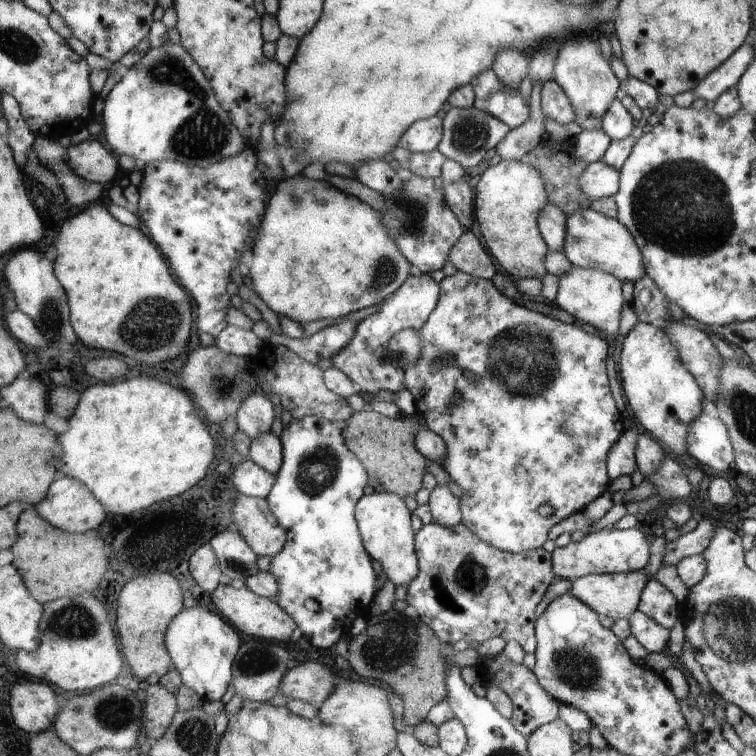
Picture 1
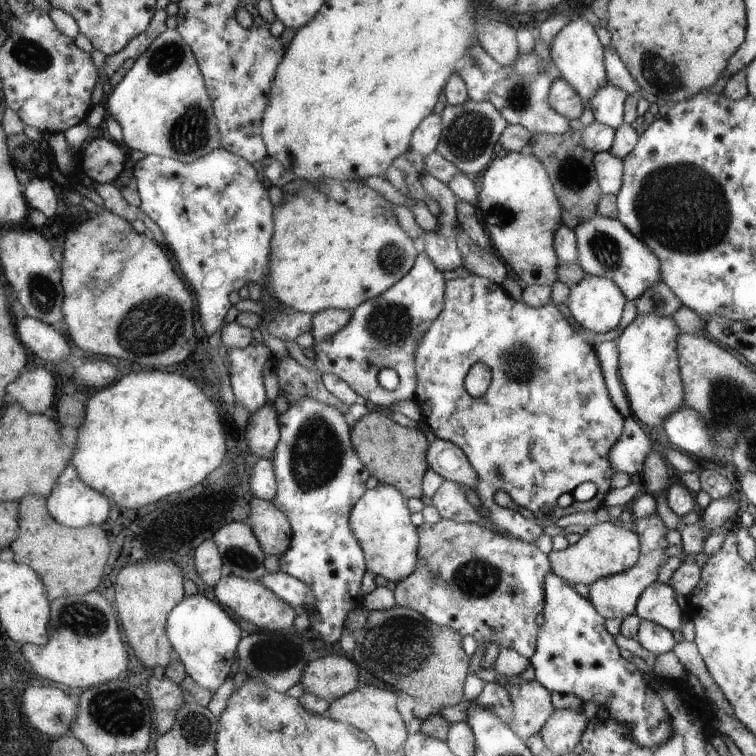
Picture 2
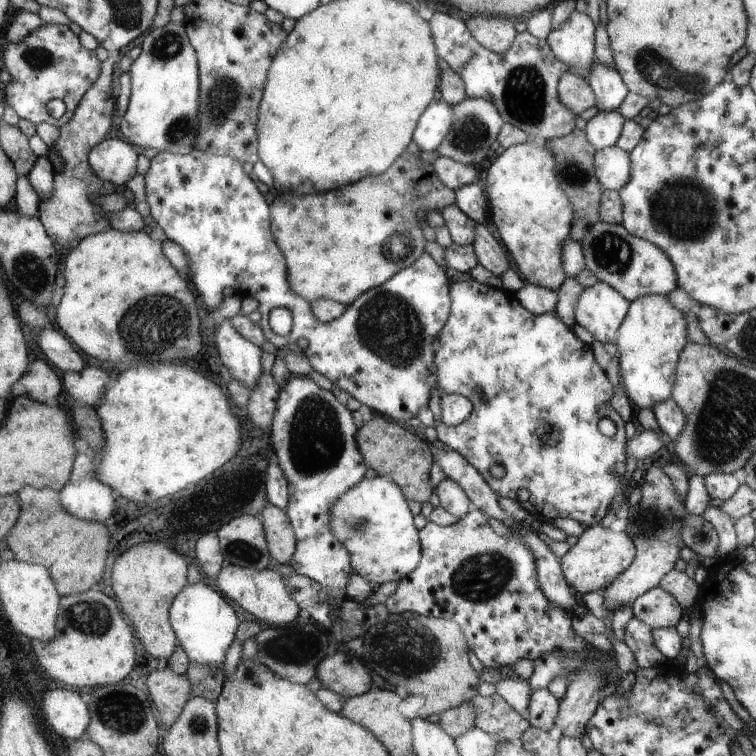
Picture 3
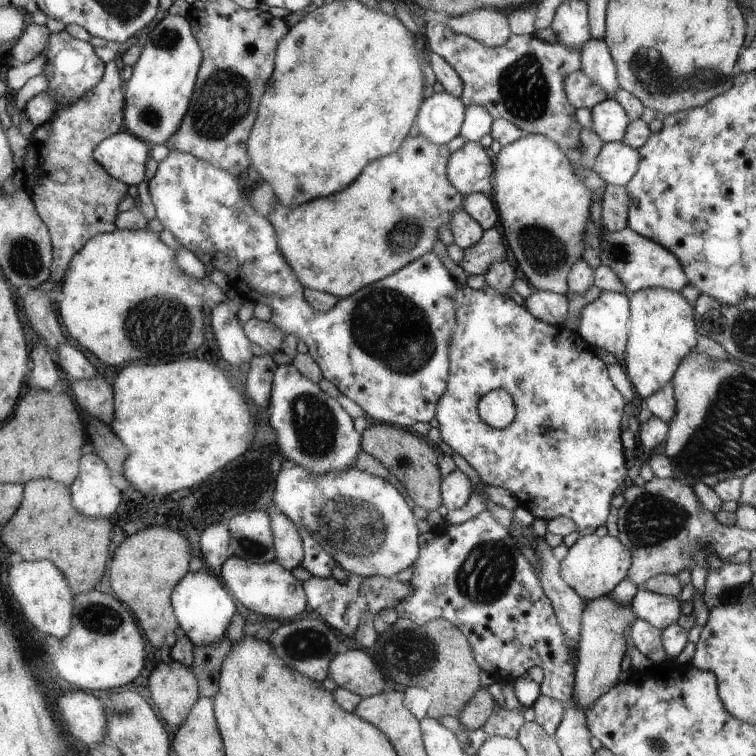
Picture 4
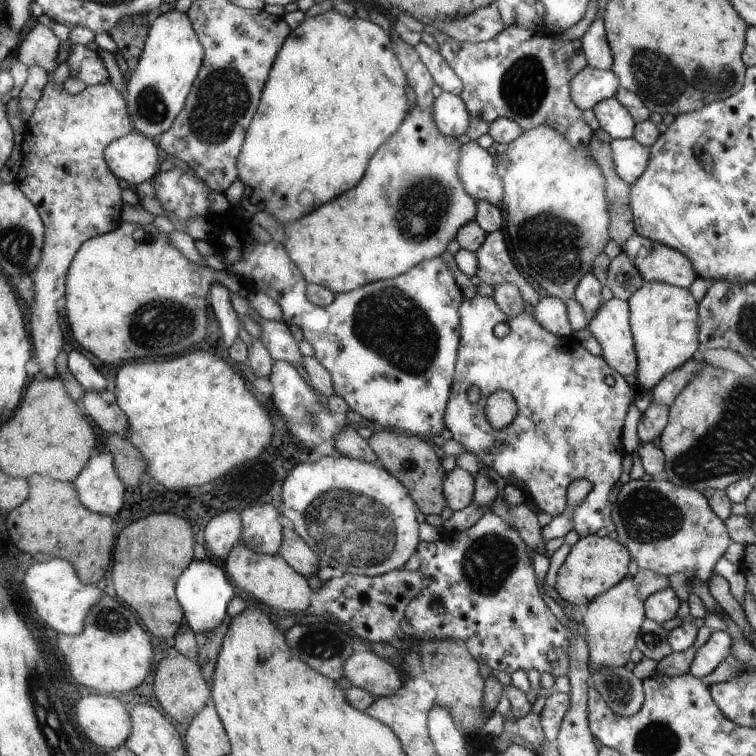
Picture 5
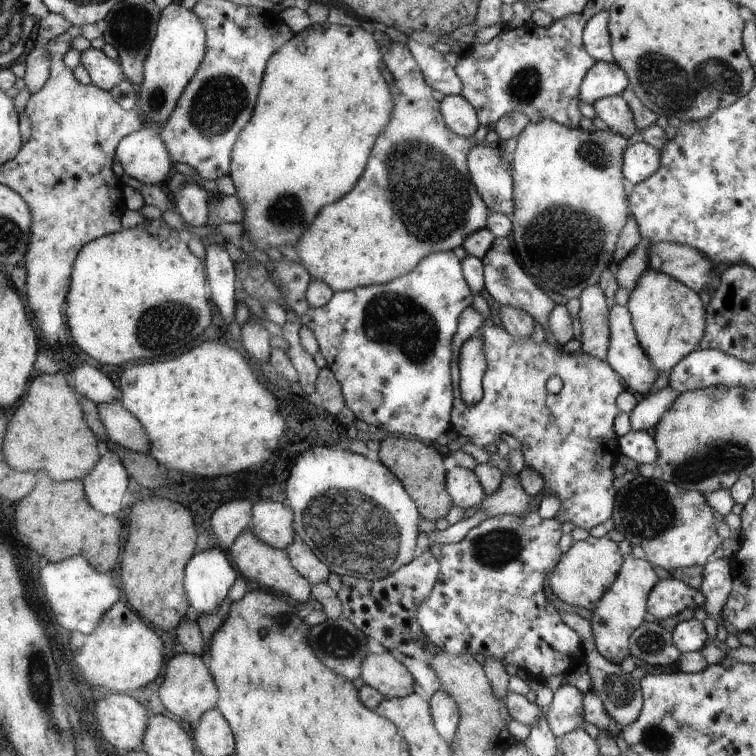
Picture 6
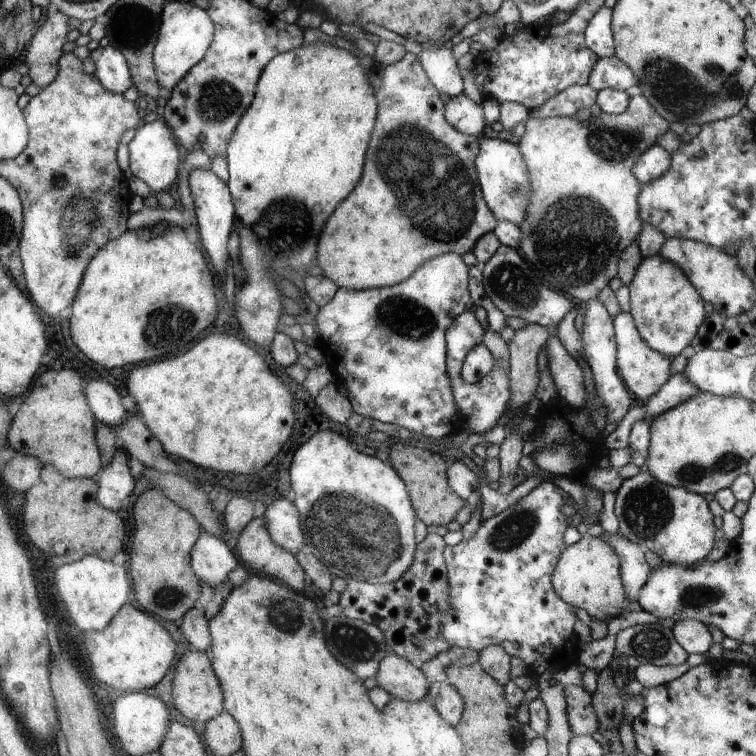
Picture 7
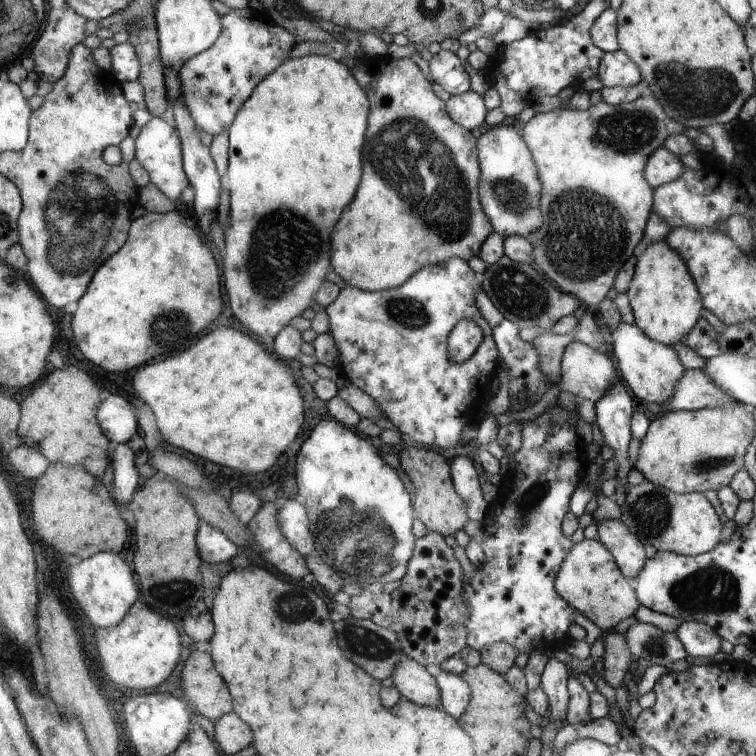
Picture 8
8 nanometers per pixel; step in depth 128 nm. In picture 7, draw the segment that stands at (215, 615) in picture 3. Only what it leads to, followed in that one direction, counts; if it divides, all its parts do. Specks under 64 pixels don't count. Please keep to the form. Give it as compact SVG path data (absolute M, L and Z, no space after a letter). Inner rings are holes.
M203 531L192 552L192 568L201 583L210 586L225 582L227 574L238 564L238 558L221 538Z

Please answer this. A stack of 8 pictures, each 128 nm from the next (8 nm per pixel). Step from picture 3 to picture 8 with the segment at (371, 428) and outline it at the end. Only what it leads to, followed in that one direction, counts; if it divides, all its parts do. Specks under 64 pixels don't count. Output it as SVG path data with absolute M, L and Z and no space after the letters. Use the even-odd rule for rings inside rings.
M404 447L399 452L402 470L408 474L415 488L415 517L424 523L429 531L436 531L442 536L452 536L470 520L467 515L467 503L450 480L450 469L446 458L424 448Z

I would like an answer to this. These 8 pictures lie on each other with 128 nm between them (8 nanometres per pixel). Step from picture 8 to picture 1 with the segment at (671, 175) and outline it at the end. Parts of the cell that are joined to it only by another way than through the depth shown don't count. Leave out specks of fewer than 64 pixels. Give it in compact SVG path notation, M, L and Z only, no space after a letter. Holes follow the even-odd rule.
M602 159L591 162L579 180L579 187L588 200L613 197L619 190L620 172Z

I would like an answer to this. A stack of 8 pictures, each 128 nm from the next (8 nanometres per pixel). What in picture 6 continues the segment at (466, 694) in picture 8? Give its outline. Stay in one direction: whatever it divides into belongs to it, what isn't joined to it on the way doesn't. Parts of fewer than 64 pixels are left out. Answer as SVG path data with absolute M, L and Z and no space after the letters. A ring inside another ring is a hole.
M442 688L427 699L431 707L431 715L434 717L435 727L444 740L451 744L458 735L459 705Z

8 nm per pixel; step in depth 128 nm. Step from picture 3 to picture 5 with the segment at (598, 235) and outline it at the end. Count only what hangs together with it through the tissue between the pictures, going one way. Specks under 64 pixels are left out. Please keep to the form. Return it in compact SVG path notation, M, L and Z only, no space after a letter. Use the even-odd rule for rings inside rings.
M632 234L622 252L632 258L632 266L643 282L664 282L689 289L698 279L694 266L682 252L647 237Z

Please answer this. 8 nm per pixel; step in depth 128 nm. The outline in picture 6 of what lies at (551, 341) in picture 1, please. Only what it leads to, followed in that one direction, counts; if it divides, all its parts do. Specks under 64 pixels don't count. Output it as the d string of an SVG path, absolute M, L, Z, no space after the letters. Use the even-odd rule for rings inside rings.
M474 307L465 308L459 316L458 319L458 332L455 332L455 335L452 339L452 382L454 382L454 400L453 407L451 410L451 426L452 430L458 432L460 440L470 441L476 446L483 447L484 449L497 448L502 440L502 434L510 434L517 438L521 442L521 450L525 458L525 466L532 468L533 470L538 471L542 478L544 479L544 488L542 494L548 494L549 496L556 496L561 502L561 508L558 514L555 517L558 517L561 522L570 521L573 522L577 527L585 528L590 530L598 524L602 524L606 518L612 516L612 510L615 510L615 500L617 495L617 490L614 490L615 487L615 475L612 471L615 462L620 458L620 448L618 448L619 440L616 440L616 434L612 430L614 426L614 418L618 416L618 406L616 406L616 398L618 394L624 390L624 384L622 384L621 376L613 369L607 361L599 359L598 357L592 358L592 356L579 352L577 354L566 353L562 350L562 346L548 345L545 340L542 344L537 344L532 339L527 341L516 341L514 337L504 328L495 327L491 318L489 320L484 320L481 313L476 311ZM472 335L480 335L485 340L485 359L487 360L487 369L485 370L483 376L483 397L476 401L474 404L468 404L467 401L463 400L462 390L459 388L460 383L460 368L459 368L459 356L460 356L460 347L471 338ZM552 376L558 376L562 380L562 389L557 394L550 394L546 390L546 382L548 378Z

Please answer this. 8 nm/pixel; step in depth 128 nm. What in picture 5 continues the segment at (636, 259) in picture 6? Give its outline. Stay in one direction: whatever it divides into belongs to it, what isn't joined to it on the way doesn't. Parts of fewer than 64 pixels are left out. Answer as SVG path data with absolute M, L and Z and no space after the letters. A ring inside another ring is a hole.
M621 252L614 260L611 260L606 270L606 282L603 285L614 294L615 298L626 302L643 284L640 272L636 272L632 264L634 264L632 258L626 252Z

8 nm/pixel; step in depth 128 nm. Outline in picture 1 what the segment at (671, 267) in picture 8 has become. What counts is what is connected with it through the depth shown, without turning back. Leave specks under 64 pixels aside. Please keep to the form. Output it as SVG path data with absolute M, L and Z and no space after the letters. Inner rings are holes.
M638 322L622 340L620 348L620 378L622 384L618 386L620 398L627 407L628 413L640 430L649 433L656 441L669 449L670 453L678 457L689 455L689 434L696 419L703 414L705 393L695 374L684 365L674 342L670 340L662 327L654 324Z

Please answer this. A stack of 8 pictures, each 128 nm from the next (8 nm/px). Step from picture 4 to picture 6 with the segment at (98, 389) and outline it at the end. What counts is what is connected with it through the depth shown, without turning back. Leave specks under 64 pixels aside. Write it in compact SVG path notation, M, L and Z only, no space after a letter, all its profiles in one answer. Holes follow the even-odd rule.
M118 400L97 406L99 416L112 440L128 451L150 455L150 441L142 423Z

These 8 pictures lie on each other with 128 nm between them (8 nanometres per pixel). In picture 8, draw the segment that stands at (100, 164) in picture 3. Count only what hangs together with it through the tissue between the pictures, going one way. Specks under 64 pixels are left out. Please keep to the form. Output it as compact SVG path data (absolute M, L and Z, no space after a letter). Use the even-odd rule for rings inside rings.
M153 117L141 128L138 137L135 139L135 157L149 174L151 183L173 201L180 198L180 192L188 186L185 170L182 170L183 148L180 148L177 130L174 130L164 118Z

